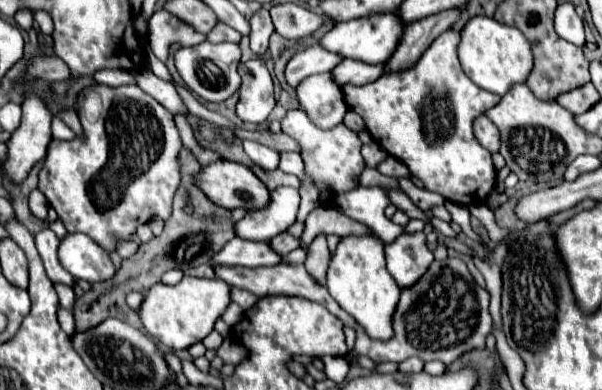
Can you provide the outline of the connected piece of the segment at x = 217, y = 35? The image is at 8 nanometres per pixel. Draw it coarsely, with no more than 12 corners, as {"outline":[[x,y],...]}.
{"outline":[[219,23],[207,35],[211,43],[239,43],[241,33]]}

